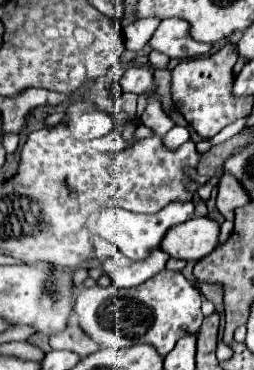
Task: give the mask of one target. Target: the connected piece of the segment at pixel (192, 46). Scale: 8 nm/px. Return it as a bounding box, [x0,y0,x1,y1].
[150,18,212,58]

